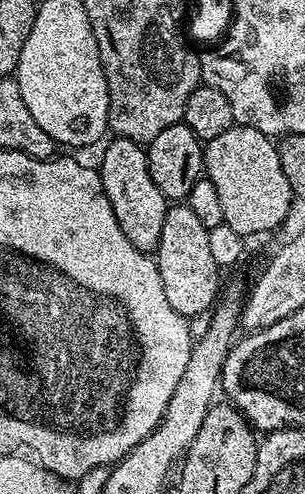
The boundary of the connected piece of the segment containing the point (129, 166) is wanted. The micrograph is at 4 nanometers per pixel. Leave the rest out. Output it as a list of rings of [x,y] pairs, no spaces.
[[[111,138],[111,143],[102,151],[102,164],[96,170],[104,185],[104,193],[112,205],[112,213],[116,213],[116,221],[120,221],[120,229],[124,229],[124,237],[136,245],[136,249],[147,253],[157,252],[160,245],[160,232],[164,229],[164,217],[168,200],[160,189],[156,189],[156,181],[152,181],[152,173],[148,169],[146,147],[131,139]]]

